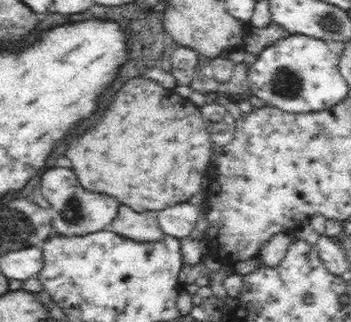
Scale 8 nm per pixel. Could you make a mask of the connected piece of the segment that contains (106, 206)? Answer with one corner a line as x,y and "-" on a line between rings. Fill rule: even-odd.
76,188
76,202
80,210
80,220
88,222
88,228
84,232
76,232
76,235
86,235
90,232
101,232
110,227
111,222
116,218
120,202
106,196
106,194
96,194
88,192
84,188

